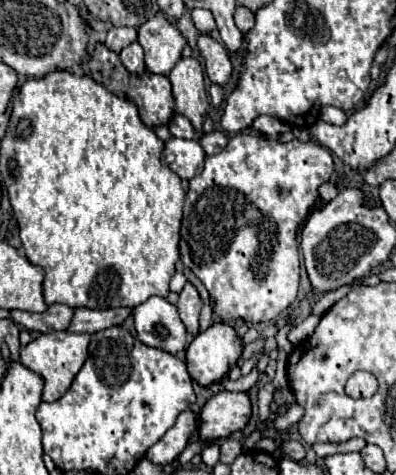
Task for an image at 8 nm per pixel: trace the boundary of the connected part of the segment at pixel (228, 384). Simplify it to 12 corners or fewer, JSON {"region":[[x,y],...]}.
{"region":[[257,367],[236,381],[224,378],[221,383],[226,391],[247,392],[257,382]]}

